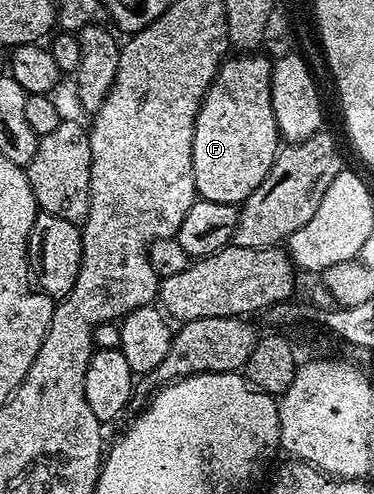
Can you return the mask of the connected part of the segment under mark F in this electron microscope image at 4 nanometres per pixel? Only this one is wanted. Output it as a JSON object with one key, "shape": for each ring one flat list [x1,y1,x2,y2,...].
{"shape":[[235,54,235,57,232,55,224,59,199,107,193,130,193,178,196,193,209,202,242,205,249,194,253,194,253,190,257,190,257,186,265,182,265,174,269,174,279,154,281,137,274,120,271,97,272,61,255,55,259,54]]}

